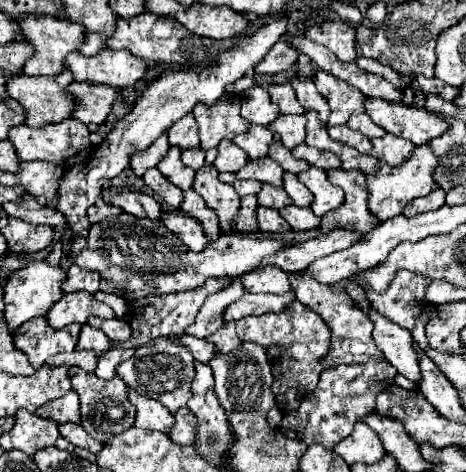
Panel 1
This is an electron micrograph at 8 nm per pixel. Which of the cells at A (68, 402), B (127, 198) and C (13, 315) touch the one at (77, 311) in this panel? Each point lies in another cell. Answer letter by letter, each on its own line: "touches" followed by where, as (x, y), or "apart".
A: apart
B: apart
C: touches (52, 304)

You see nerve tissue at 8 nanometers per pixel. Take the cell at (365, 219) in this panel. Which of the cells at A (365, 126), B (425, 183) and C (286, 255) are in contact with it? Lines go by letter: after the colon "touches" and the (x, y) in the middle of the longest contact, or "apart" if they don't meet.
A: apart
B: touches (368, 198)
C: touches (344, 229)

